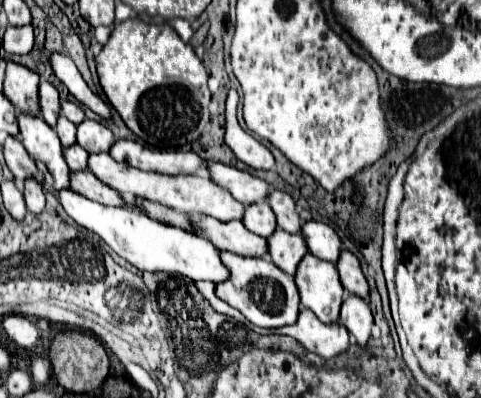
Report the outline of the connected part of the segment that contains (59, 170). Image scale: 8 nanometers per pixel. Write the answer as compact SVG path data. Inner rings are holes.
M18 115L20 139L34 159L38 171L44 175L46 185L56 191L70 189L70 169L64 161L64 149L52 127L46 125L40 117Z

